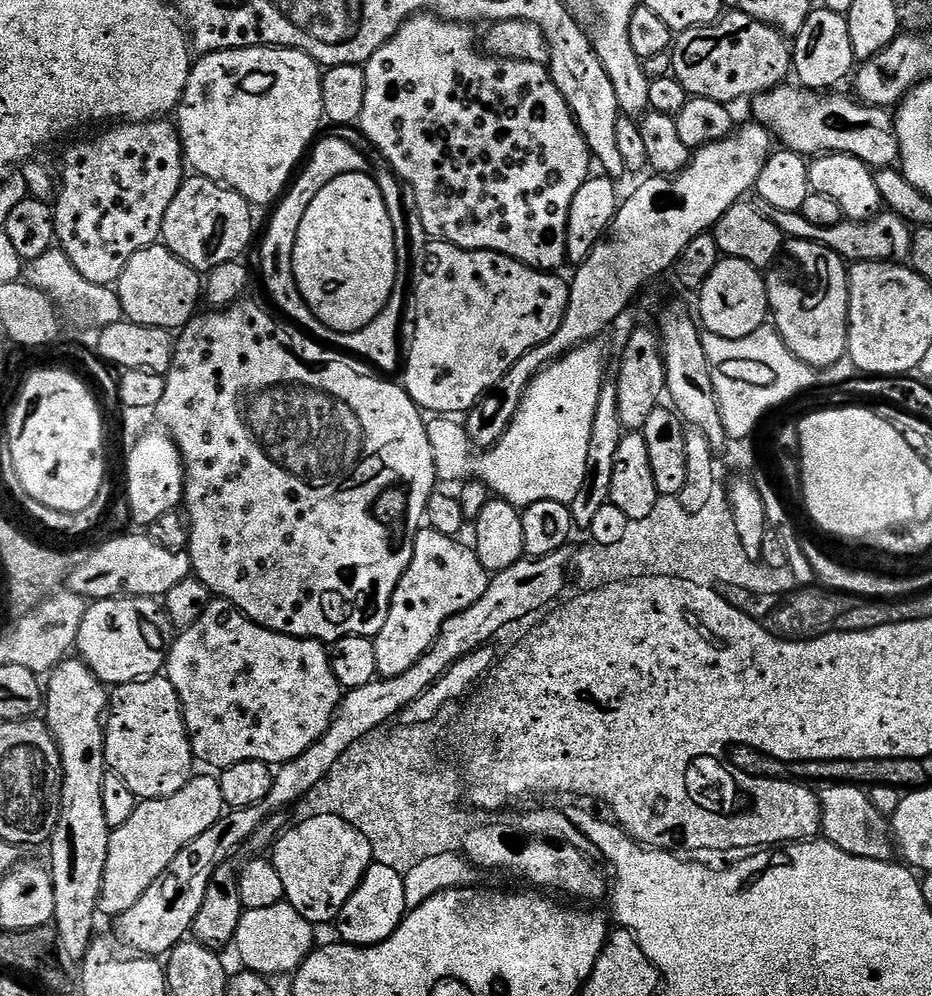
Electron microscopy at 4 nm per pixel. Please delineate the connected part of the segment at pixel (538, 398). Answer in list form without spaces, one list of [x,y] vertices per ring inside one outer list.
[[[589,342],[580,344],[572,352],[567,352],[559,360],[555,360],[548,367],[544,368],[528,383],[526,394],[518,406],[518,414],[514,414],[514,422],[506,430],[504,437],[497,442],[492,448],[481,451],[480,457],[472,456],[465,466],[464,472],[468,476],[477,476],[486,487],[489,488],[493,497],[510,502],[516,508],[521,510],[529,508],[534,502],[562,502],[563,504],[572,505],[578,498],[578,490],[582,490],[582,482],[586,482],[586,458],[590,450],[590,430],[594,426],[594,410],[598,410],[598,398],[600,389],[604,387],[606,377],[604,377],[604,348],[600,342]]]

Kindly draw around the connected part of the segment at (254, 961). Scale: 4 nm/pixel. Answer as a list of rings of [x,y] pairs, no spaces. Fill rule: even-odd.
[[[281,902],[274,906],[266,906],[266,910],[247,910],[238,922],[238,930],[234,941],[234,948],[244,952],[243,967],[249,972],[256,972],[265,978],[280,975],[287,977],[295,973],[304,959],[314,951],[312,944],[314,925],[298,910],[294,910]]]

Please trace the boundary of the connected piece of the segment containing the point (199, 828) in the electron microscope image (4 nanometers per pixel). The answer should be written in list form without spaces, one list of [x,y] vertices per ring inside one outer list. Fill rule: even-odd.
[[[193,775],[186,786],[170,798],[137,803],[133,817],[109,833],[103,889],[97,904],[99,913],[115,918],[134,906],[174,860],[174,855],[214,826],[225,810],[220,782],[215,775]]]

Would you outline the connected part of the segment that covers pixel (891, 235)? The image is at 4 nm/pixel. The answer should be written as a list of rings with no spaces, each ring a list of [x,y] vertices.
[[[771,209],[768,215],[779,226],[785,237],[824,244],[839,256],[843,256],[848,262],[861,260],[904,262],[912,254],[913,225],[907,224],[898,214],[887,210],[881,211],[880,215],[875,216],[872,220],[849,220],[846,218],[838,226],[826,227],[811,225],[800,212]]]

